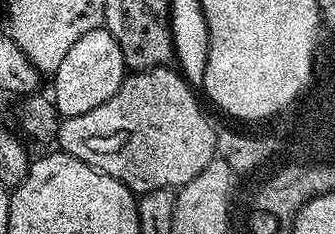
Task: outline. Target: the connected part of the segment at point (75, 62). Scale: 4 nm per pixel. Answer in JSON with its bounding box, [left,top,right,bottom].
[51,27,126,118]

